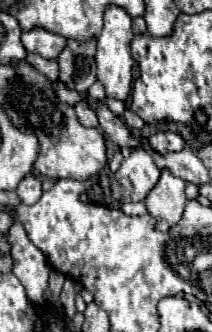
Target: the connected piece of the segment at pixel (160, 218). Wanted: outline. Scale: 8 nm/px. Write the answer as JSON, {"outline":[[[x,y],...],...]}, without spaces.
{"outline":[[[161,172],[159,182],[143,202],[147,206],[147,212],[157,220],[155,228],[165,232],[183,216],[187,204],[185,182],[181,178],[175,178],[171,172]]]}

